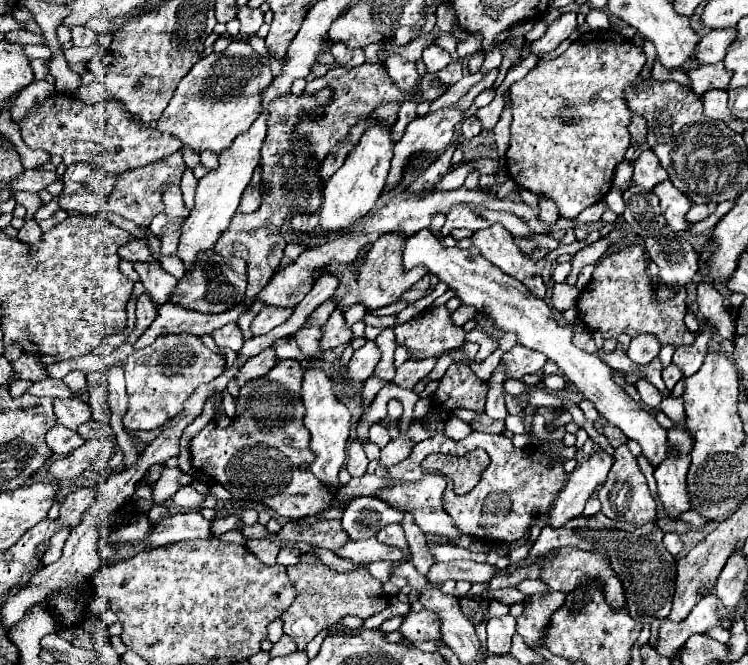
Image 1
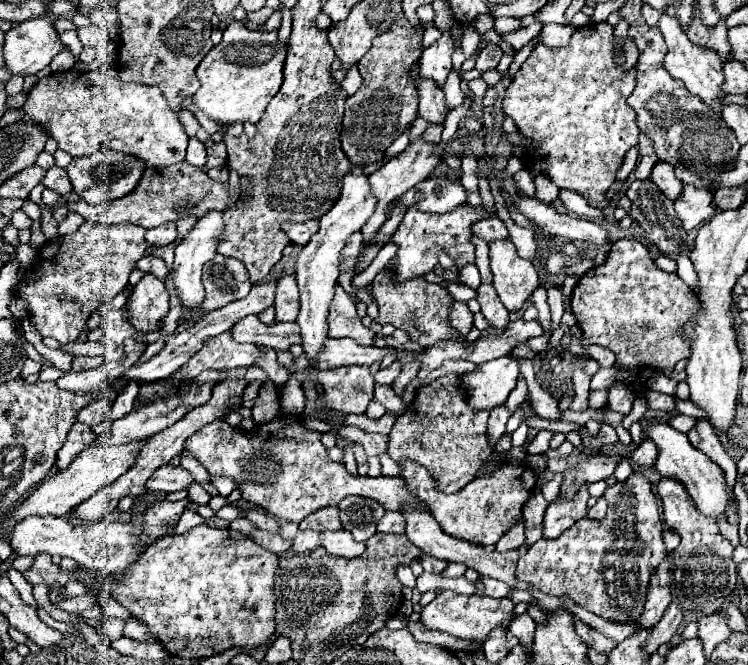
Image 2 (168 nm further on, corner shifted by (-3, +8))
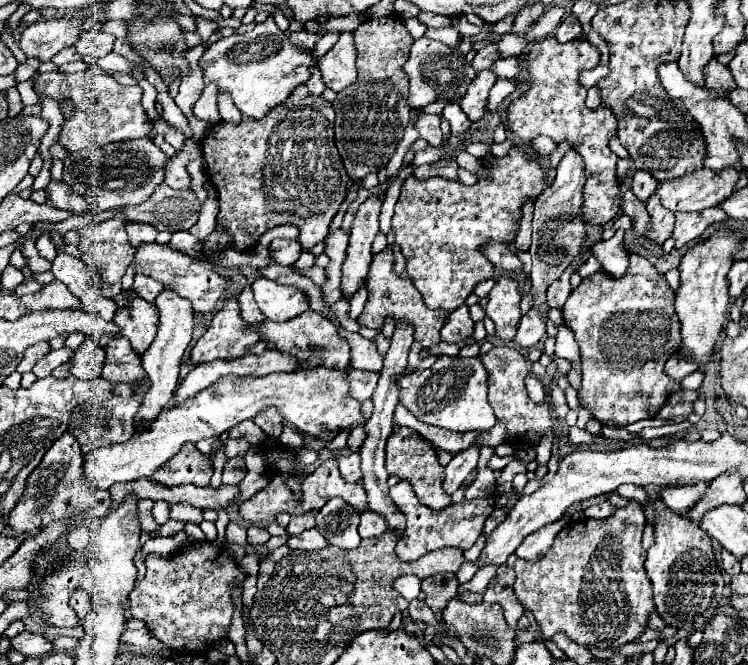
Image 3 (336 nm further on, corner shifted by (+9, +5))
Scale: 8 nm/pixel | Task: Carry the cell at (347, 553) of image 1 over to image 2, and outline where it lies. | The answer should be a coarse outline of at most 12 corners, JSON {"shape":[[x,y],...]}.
{"shape":[[348,530],[324,532],[322,546],[332,556],[358,558],[366,542]]}

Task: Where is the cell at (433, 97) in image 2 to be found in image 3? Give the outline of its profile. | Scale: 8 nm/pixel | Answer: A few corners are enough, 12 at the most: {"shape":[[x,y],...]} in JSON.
{"shape":[[420,115],[416,129],[432,147],[440,147],[438,115]]}

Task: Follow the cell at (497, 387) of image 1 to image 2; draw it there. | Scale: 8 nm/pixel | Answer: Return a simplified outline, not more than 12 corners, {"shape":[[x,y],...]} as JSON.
{"shape":[[506,404],[490,410],[492,444],[504,434],[510,410]]}

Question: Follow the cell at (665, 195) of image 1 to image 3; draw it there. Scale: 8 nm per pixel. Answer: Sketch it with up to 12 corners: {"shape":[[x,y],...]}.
{"shape":[[720,207],[676,213],[676,249],[728,215]]}

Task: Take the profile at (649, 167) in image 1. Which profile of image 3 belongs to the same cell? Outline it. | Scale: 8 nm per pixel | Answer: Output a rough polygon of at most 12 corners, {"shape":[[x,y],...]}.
{"shape":[[656,193],[646,203],[650,227],[644,237],[662,245],[674,229],[674,213]]}

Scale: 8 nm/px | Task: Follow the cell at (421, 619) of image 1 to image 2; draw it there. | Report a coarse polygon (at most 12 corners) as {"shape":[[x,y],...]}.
{"shape":[[450,590],[426,604],[420,622],[478,640],[514,614],[510,598]]}

